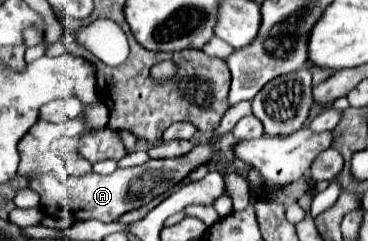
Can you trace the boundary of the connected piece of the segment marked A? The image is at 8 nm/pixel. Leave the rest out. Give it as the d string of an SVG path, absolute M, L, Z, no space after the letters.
M210 141L204 145L196 145L188 155L178 157L178 159L150 159L148 163L132 169L116 169L112 175L98 175L98 173L88 173L82 177L72 177L72 175L42 175L42 177L32 177L30 179L30 189L40 193L40 207L46 213L56 213L58 209L68 209L80 221L84 219L98 219L104 223L116 221L120 215L138 209L146 203L150 203L154 197L166 193L172 185L182 181L192 169L198 165L206 163L212 155Z

